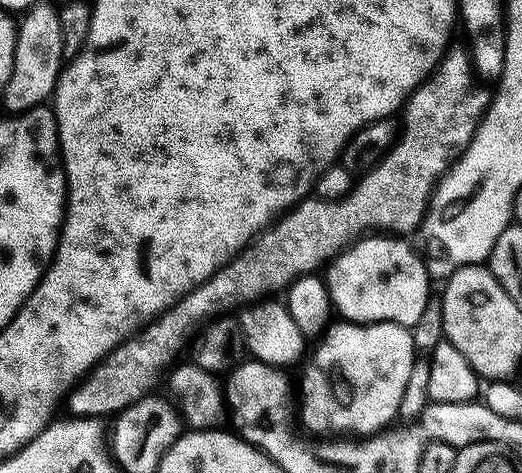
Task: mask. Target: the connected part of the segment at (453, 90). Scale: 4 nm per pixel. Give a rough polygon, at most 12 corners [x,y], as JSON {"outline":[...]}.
{"outline":[[448,47],[343,199],[288,208],[67,393],[75,418],[152,395],[195,327],[414,233],[493,99]]}

